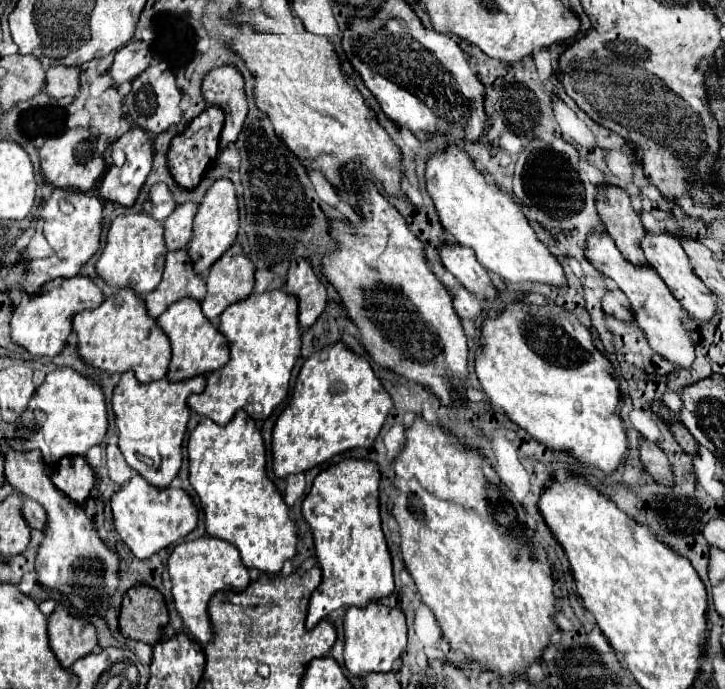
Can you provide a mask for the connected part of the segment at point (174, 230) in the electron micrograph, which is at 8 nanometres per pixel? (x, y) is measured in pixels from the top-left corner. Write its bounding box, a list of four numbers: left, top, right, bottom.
[162,202,198,250]

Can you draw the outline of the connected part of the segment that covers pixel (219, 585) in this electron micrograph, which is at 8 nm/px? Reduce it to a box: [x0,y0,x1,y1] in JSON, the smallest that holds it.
[168,538,250,646]

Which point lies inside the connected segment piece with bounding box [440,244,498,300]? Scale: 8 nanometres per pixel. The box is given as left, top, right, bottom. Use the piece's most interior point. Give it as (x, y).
(457, 259)

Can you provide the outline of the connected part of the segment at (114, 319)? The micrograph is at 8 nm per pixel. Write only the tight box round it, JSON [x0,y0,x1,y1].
[72,290,170,384]

